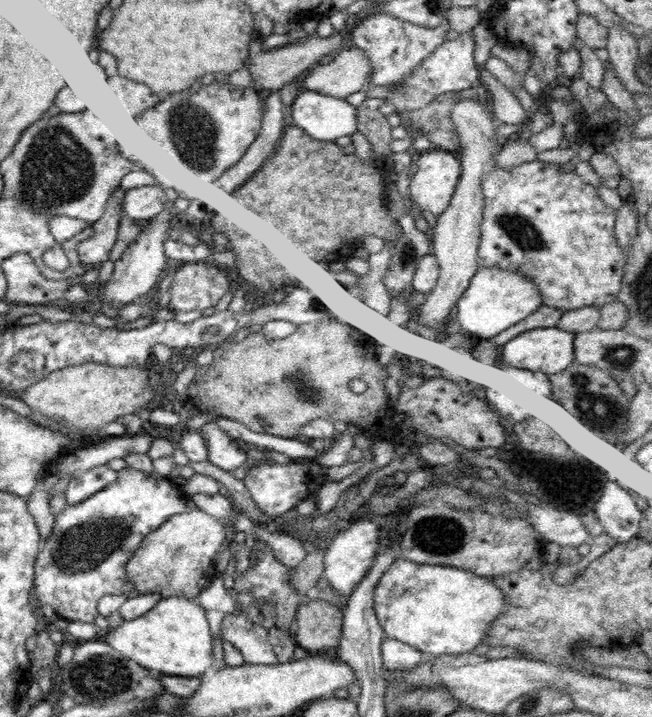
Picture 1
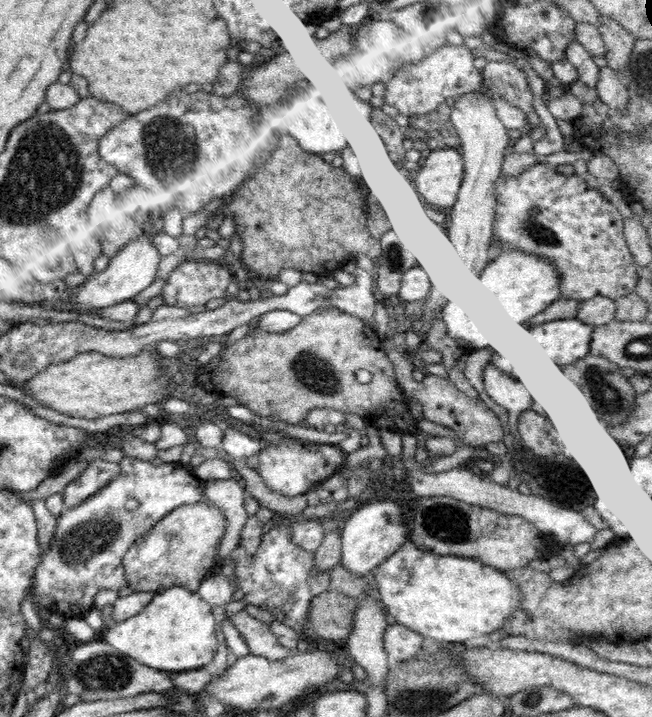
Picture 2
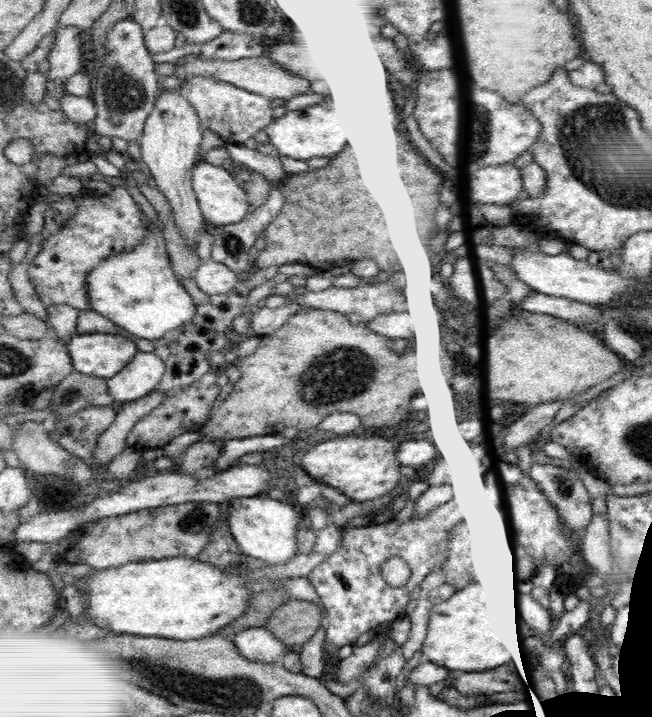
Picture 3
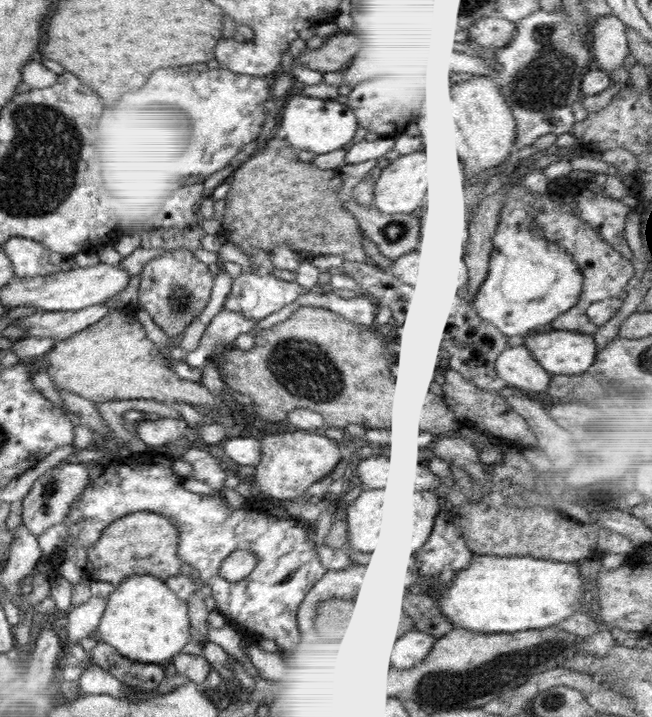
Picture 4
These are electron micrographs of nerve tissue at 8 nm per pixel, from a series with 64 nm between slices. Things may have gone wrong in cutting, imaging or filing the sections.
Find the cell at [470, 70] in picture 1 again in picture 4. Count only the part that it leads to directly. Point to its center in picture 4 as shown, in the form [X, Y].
[387, 104]

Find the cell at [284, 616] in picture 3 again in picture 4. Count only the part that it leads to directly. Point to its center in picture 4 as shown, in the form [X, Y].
[335, 617]

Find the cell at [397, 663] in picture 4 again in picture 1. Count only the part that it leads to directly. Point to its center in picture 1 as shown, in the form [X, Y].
[396, 655]

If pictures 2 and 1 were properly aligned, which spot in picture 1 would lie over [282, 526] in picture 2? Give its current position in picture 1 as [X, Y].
[270, 540]

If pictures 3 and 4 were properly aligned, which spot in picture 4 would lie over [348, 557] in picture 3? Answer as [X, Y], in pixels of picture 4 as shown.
[286, 552]

